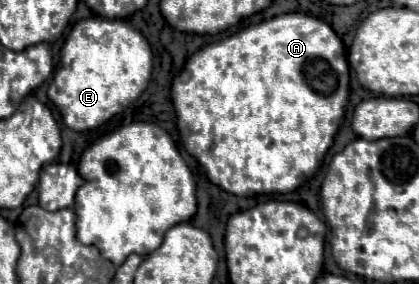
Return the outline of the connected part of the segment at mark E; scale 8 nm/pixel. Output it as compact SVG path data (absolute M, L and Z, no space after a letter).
M88 17L72 27L60 51L60 65L56 67L54 79L50 83L50 101L58 107L64 123L70 129L88 131L106 123L110 117L122 113L130 103L134 103L140 97L140 93L148 87L150 73L152 73L152 51L140 31L136 31L130 23L120 19Z

